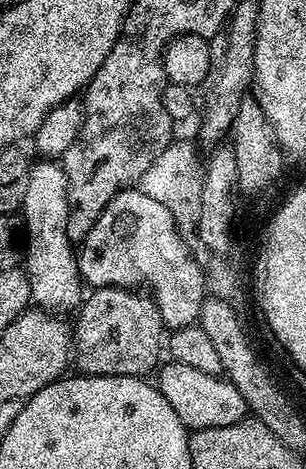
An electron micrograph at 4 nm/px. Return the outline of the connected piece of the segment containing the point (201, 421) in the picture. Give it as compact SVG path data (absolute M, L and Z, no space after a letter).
M165 362L160 365L156 376L156 388L161 391L163 398L167 398L167 402L171 402L171 410L179 414L186 429L231 426L246 419L247 409L243 402L243 394L239 394L239 390L235 390L235 386L230 380L225 379L224 375L212 376L203 374L191 366Z

